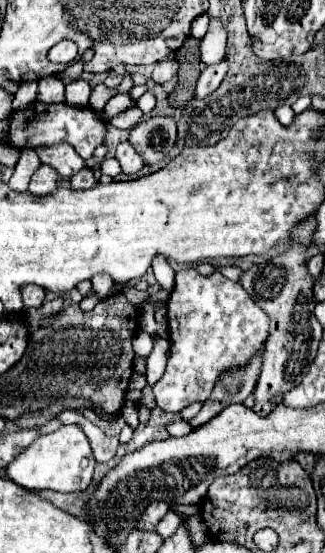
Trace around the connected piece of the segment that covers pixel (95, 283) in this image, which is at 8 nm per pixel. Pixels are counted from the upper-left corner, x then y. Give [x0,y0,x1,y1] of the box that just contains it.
[92,273,112,295]

